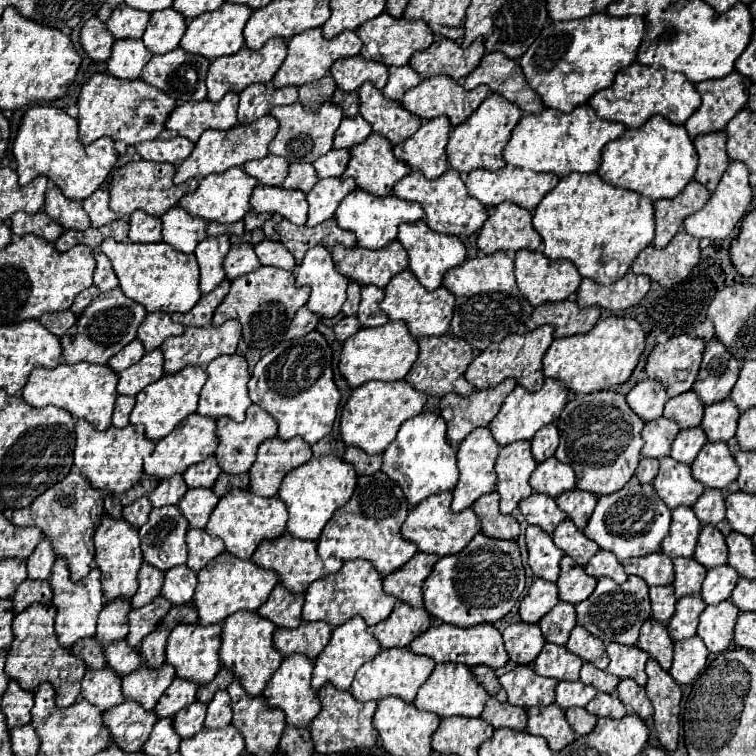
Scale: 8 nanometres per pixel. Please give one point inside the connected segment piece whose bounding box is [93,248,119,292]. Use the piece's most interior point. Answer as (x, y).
(105, 278)

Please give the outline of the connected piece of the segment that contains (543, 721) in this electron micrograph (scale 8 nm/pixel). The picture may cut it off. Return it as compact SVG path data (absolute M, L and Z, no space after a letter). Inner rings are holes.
M557 704L533 706L527 710L527 714L529 714L527 732L535 736L543 736L553 752L559 752L571 740L577 738L577 734L565 720L565 712Z

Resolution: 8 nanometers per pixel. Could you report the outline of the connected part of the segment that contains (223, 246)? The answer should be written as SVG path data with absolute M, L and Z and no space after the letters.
M209 236L203 242L199 242L195 256L199 262L199 270L201 270L199 288L203 294L213 290L225 278L223 258L229 252L229 248L231 248L229 236Z

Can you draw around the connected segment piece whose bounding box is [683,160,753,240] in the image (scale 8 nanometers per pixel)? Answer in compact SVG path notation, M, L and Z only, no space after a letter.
M731 162L727 172L723 174L719 186L715 188L715 192L711 194L709 202L695 214L691 214L689 218L685 218L685 232L695 236L695 238L711 238L711 240L723 240L731 234L731 230L735 228L735 224L743 218L747 206L751 204L753 192L751 192L751 184L749 184L749 170L747 166L743 166L743 162Z

